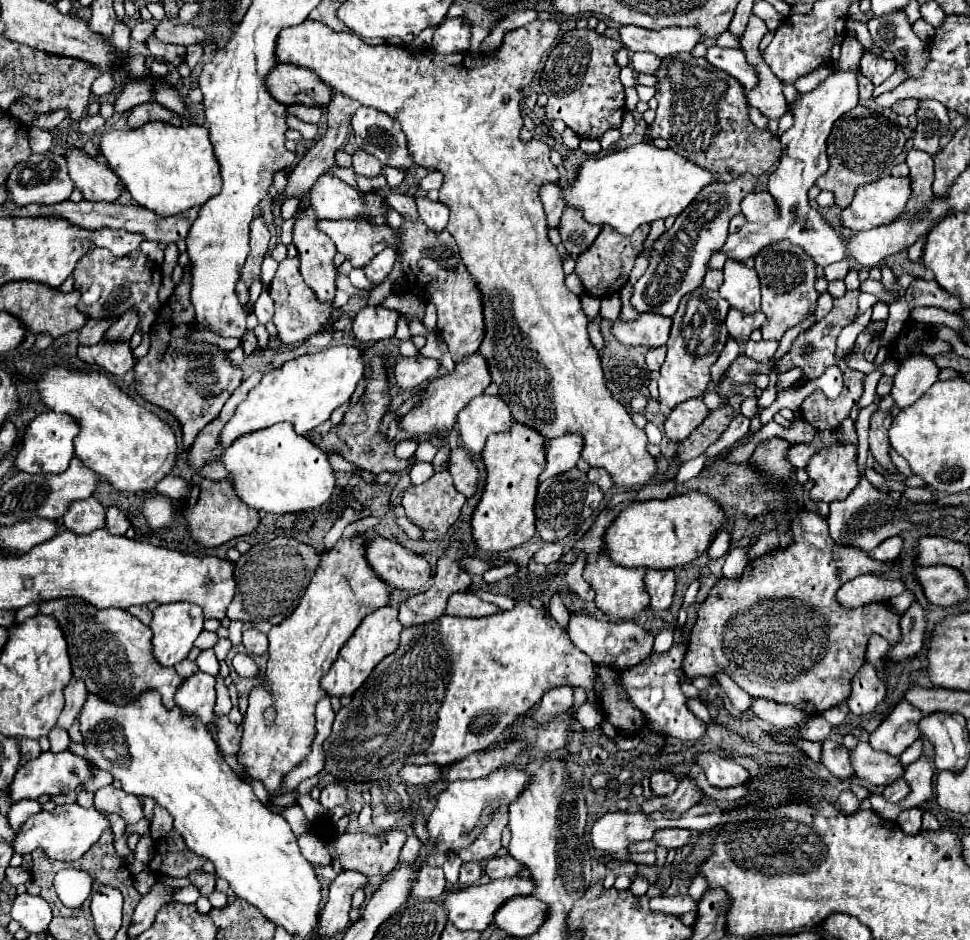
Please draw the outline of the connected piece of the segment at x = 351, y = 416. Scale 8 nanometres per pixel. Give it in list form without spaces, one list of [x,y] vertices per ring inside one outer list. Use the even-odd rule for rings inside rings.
[[[376,355],[370,359],[370,379],[366,385],[364,395],[358,399],[356,405],[350,405],[344,413],[344,419],[338,427],[332,427],[328,431],[328,435],[318,435],[318,433],[308,433],[308,437],[312,439],[314,445],[318,445],[322,451],[326,453],[338,453],[340,457],[344,457],[346,461],[370,471],[370,473],[382,473],[382,471],[390,471],[390,473],[398,473],[408,469],[410,465],[416,463],[416,459],[398,459],[394,455],[394,443],[386,439],[386,435],[380,431],[380,421],[388,411],[390,405],[390,383],[386,377],[386,359],[382,355]]]

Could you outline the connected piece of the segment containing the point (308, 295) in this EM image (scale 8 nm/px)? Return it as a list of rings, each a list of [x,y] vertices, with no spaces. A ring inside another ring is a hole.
[[[298,257],[286,258],[286,261],[280,263],[276,277],[270,285],[270,295],[276,303],[276,315],[274,315],[274,325],[278,329],[278,339],[286,345],[300,345],[300,341],[308,339],[314,333],[320,333],[328,319],[332,317],[334,305],[318,301],[314,291],[302,281],[300,275],[300,261]]]

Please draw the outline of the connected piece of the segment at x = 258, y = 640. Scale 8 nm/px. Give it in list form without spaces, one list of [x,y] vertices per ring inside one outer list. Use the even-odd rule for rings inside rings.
[[[246,629],[242,635],[242,645],[248,649],[248,653],[262,655],[268,651],[268,637],[258,629]]]

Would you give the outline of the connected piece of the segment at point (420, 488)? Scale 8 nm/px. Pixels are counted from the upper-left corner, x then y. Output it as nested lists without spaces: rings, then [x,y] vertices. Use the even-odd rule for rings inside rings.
[[[446,471],[436,473],[432,479],[428,479],[422,485],[410,485],[402,495],[402,507],[406,509],[406,517],[426,531],[424,541],[440,539],[456,523],[464,503],[466,503],[466,497],[454,489],[452,477]]]

